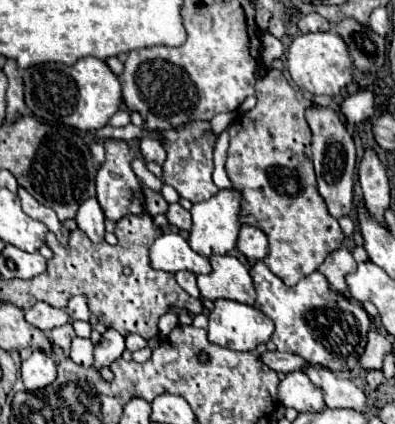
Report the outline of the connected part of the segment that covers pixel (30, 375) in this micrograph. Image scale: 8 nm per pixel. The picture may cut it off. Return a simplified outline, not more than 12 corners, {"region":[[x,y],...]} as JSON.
{"region":[[43,351],[23,359],[21,377],[29,391],[55,381],[57,363]]}

